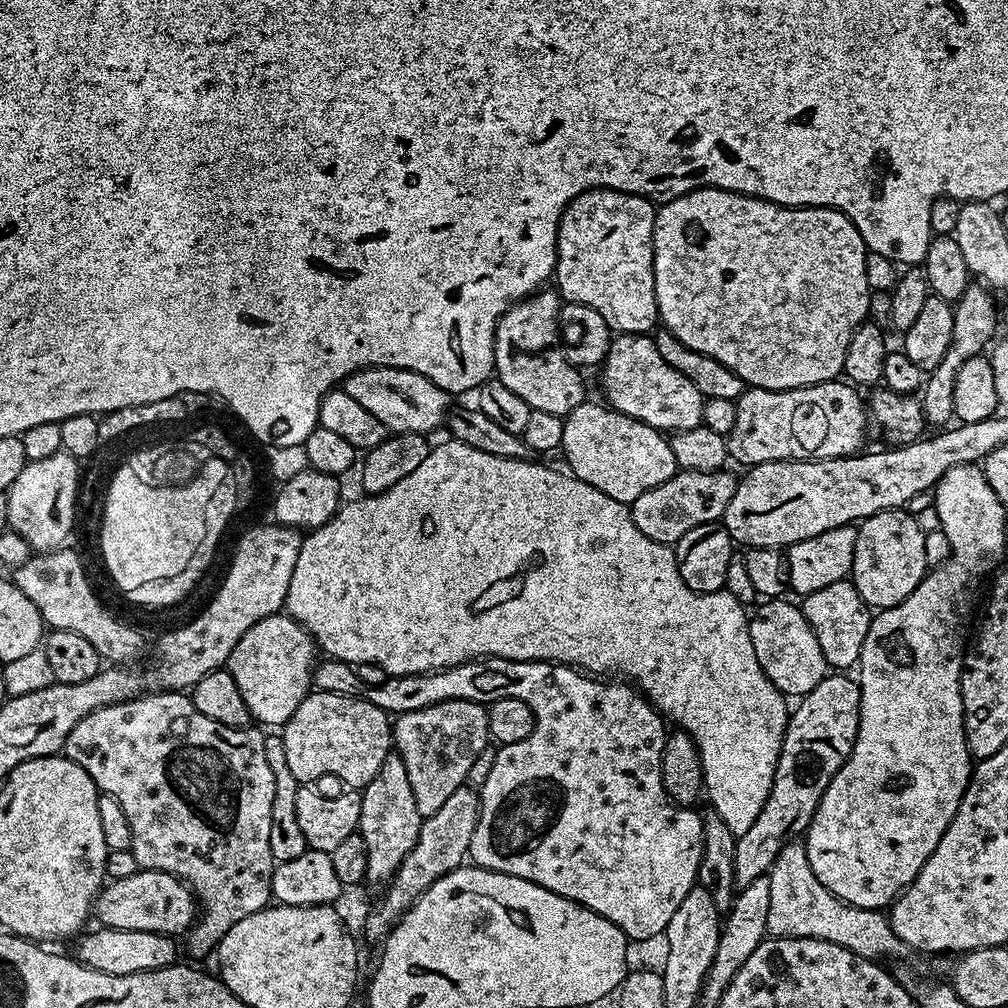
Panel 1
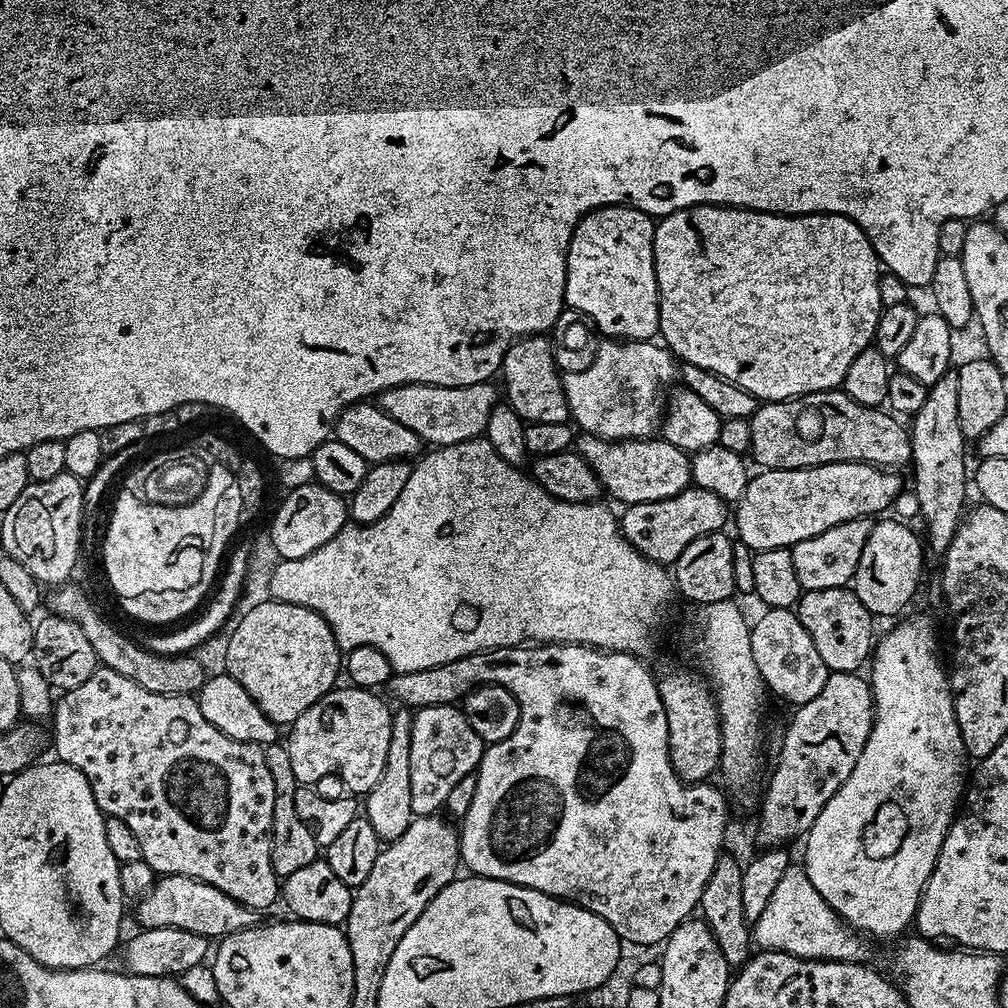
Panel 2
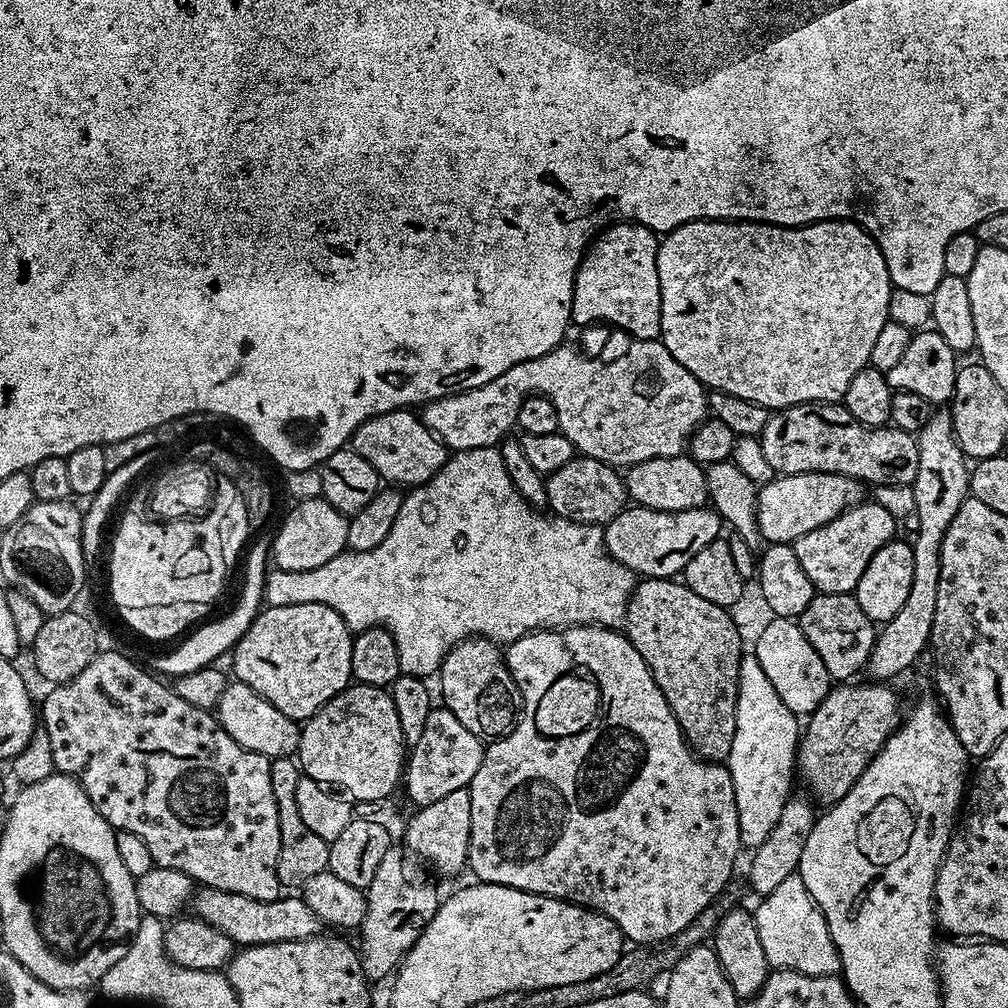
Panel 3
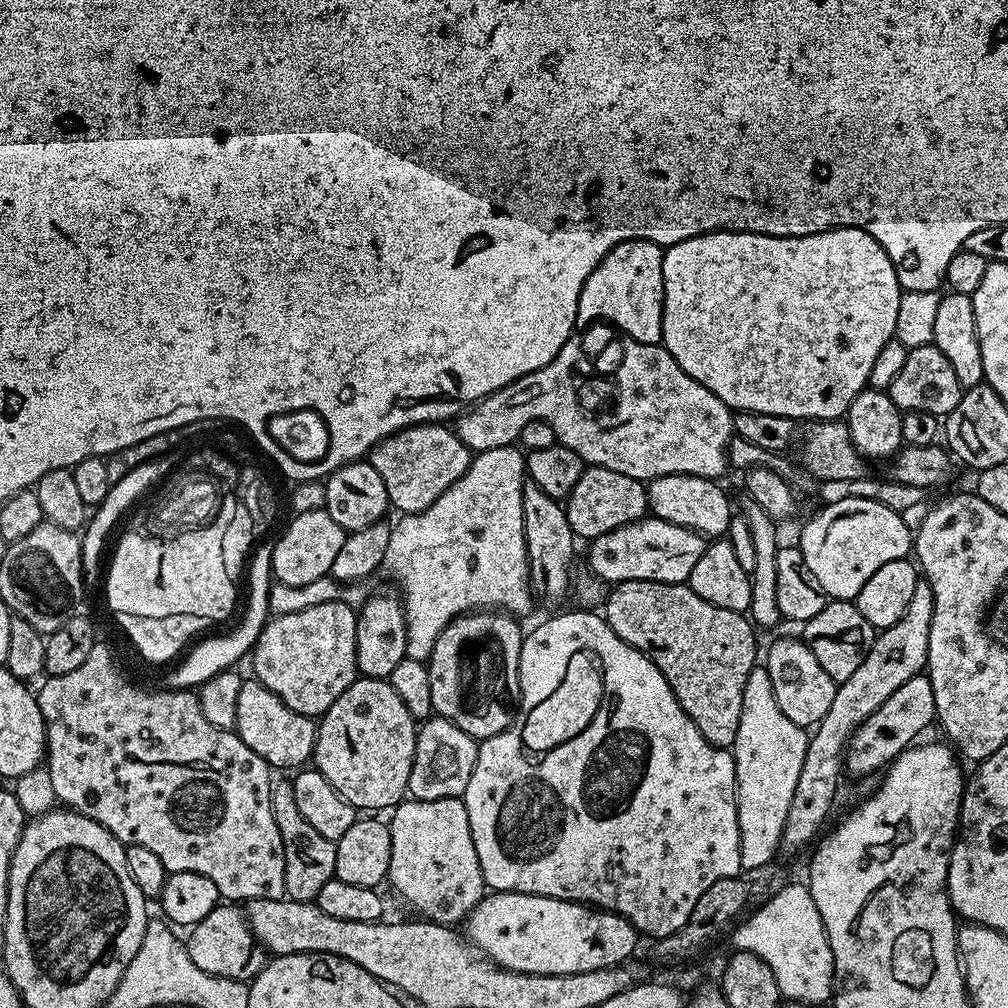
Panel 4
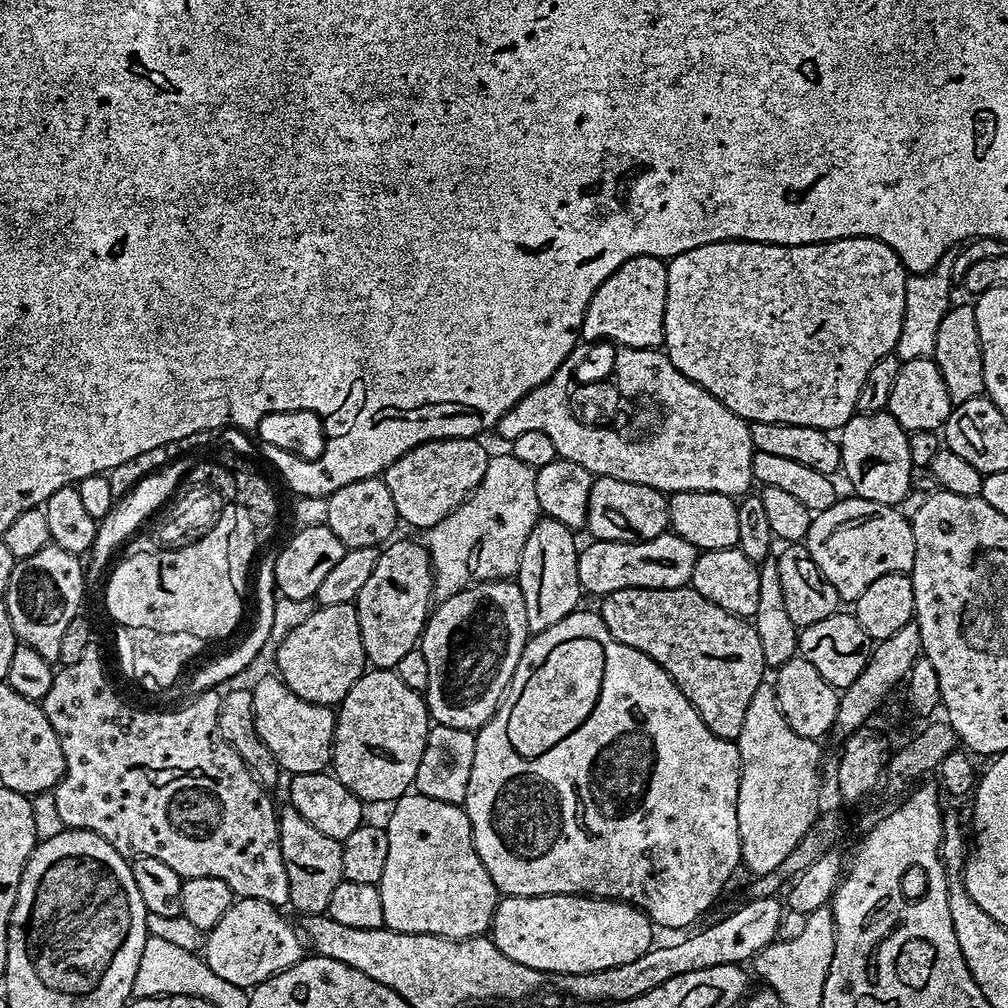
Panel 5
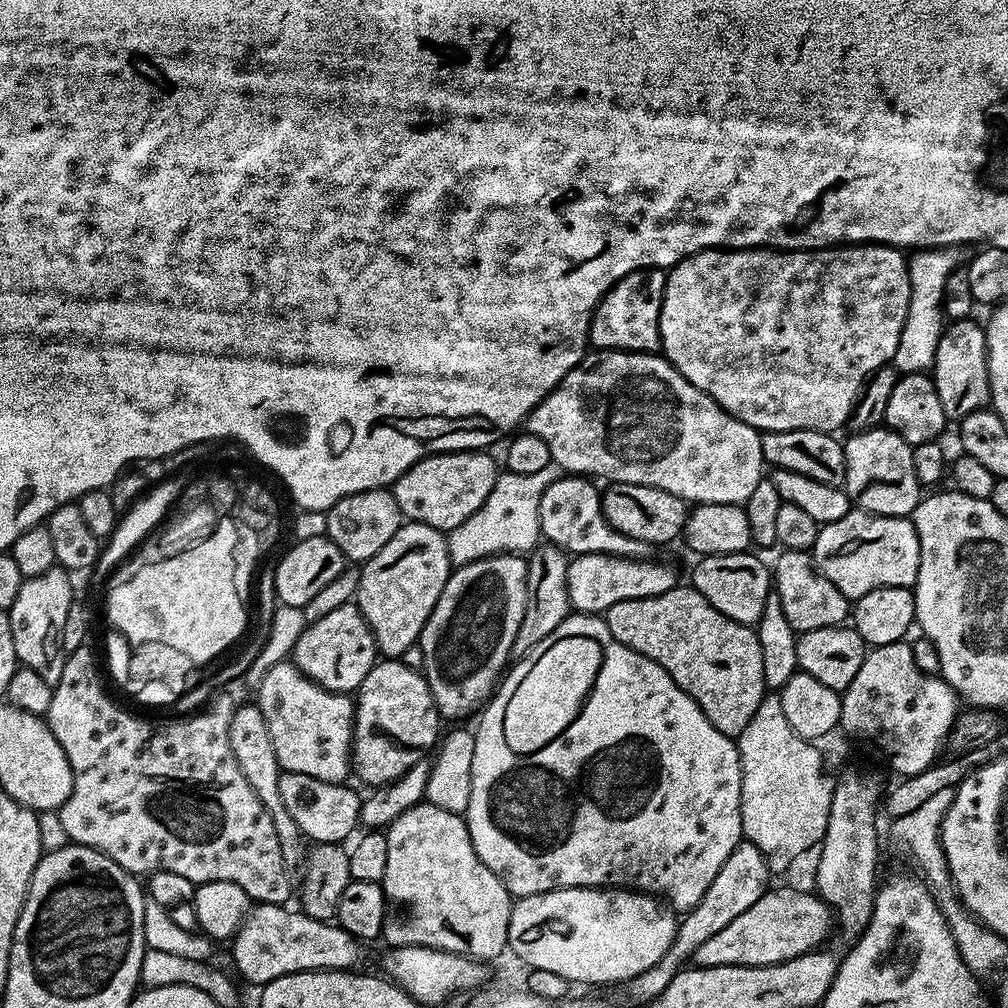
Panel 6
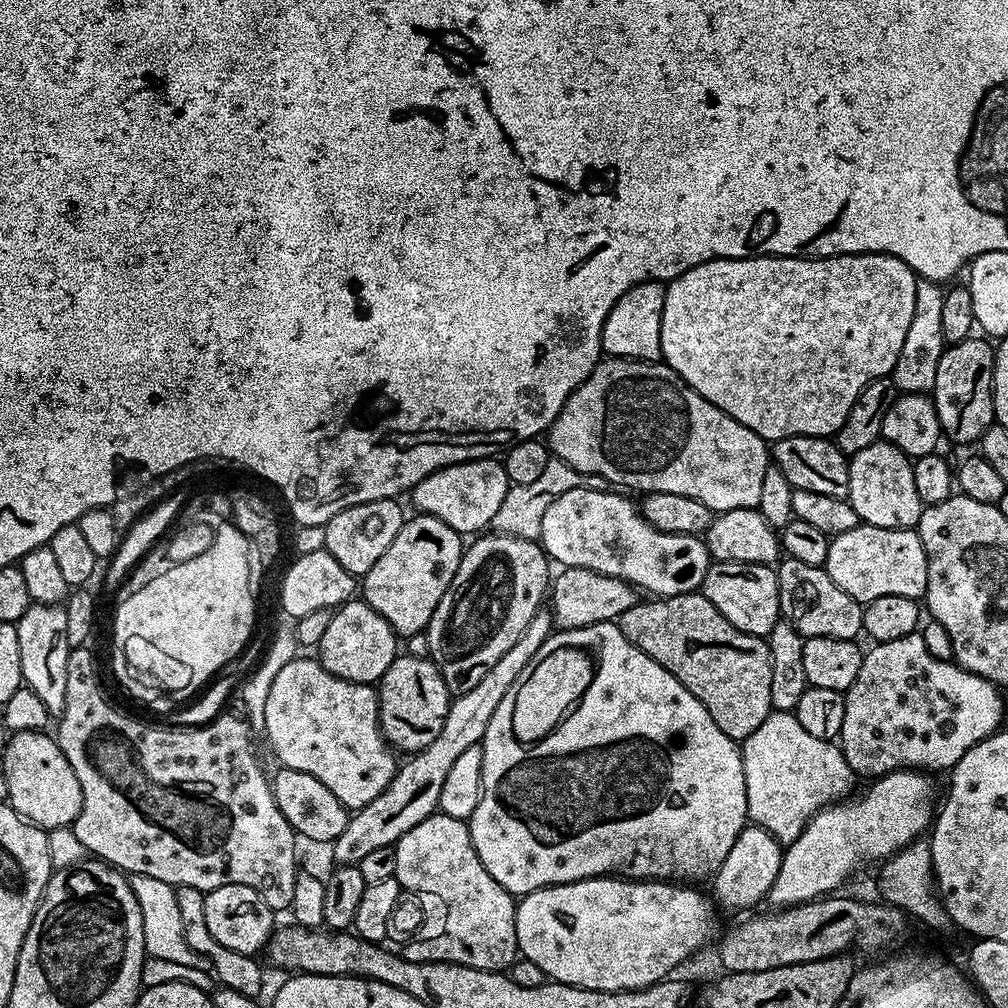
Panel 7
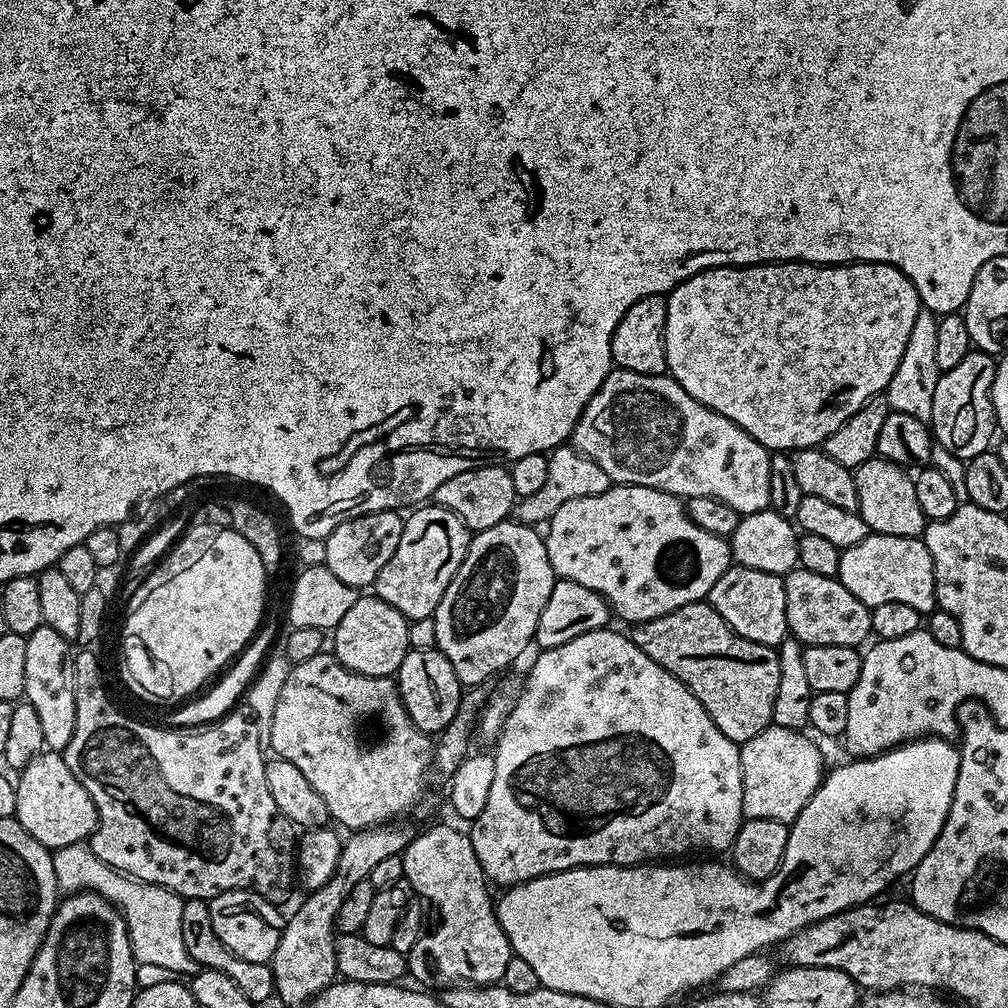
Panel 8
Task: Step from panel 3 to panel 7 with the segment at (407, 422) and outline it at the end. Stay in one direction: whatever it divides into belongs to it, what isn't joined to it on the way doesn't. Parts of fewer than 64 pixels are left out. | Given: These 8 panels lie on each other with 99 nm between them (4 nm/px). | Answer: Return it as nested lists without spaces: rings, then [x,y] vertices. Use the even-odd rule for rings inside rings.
[[[492,459],[458,462],[422,478],[422,482],[415,484],[410,493],[415,511],[438,518],[461,534],[483,533],[491,525],[494,514],[498,514],[498,506],[502,506],[510,487],[503,463]]]

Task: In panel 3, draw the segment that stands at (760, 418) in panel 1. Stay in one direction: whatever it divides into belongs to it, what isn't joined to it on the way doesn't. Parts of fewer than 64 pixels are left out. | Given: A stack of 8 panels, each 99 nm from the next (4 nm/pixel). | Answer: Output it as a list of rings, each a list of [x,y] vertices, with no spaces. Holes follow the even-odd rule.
[[[840,402],[795,404],[773,411],[758,439],[776,474],[842,474],[868,486],[885,484],[888,488],[911,486],[918,478],[920,442],[913,433],[891,426],[867,428]]]

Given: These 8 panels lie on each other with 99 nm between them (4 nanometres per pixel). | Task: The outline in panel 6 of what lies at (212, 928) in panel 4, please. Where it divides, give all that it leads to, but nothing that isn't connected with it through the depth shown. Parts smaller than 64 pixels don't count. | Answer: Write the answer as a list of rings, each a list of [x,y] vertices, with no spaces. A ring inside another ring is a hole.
[[[257,903],[249,911],[244,925],[230,941],[232,960],[240,971],[241,981],[263,986],[274,978],[295,972],[317,970],[356,970],[364,960],[365,945],[335,922],[315,920],[303,910],[291,912],[282,904]]]

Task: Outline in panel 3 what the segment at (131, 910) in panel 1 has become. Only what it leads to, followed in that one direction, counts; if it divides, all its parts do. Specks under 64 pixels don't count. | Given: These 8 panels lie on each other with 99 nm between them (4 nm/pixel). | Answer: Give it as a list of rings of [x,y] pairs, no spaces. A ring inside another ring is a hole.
[[[201,887],[190,901],[191,911],[197,920],[205,920],[210,926],[222,930],[232,939],[233,945],[273,944],[274,942],[294,942],[322,932],[320,919],[306,906],[306,902],[296,894],[281,895],[278,900],[255,900],[246,894],[230,894],[226,890]]]

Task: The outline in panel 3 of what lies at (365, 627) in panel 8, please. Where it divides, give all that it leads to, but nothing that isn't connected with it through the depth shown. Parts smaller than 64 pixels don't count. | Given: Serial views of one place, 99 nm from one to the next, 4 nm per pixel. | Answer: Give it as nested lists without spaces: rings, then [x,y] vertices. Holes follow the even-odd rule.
[[[302,602],[294,606],[267,606],[261,607],[257,616],[250,622],[249,629],[242,634],[241,638],[235,644],[230,652],[232,658],[232,668],[235,679],[241,680],[246,686],[250,686],[250,690],[254,690],[254,694],[262,694],[262,698],[266,698],[266,702],[270,702],[270,706],[274,706],[277,710],[282,710],[282,714],[286,714],[286,718],[297,722],[309,720],[314,713],[320,709],[323,704],[330,702],[330,698],[334,698],[341,690],[349,687],[352,680],[352,671],[350,670],[350,654],[352,653],[353,633],[349,632],[346,622],[338,614],[338,610],[330,610],[330,606],[322,606],[318,602]]]

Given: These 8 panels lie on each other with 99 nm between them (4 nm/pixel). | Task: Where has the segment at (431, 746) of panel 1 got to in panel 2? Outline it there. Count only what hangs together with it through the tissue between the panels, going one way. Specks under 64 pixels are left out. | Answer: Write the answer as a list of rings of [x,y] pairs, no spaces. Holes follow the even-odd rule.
[[[455,703],[450,704],[431,704],[425,708],[415,709],[412,717],[412,730],[410,732],[410,806],[413,813],[416,814],[436,814],[441,811],[448,803],[448,795],[450,790],[454,790],[457,782],[462,782],[462,778],[473,775],[480,766],[480,759],[484,756],[485,743],[481,740],[480,735],[474,730],[474,726],[470,726],[470,722],[465,718],[463,711]]]

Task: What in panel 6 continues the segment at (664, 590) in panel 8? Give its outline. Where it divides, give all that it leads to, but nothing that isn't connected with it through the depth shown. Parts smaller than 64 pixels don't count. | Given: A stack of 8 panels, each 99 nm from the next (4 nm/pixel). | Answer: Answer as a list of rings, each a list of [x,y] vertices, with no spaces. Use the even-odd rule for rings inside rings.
[[[564,474],[542,494],[540,503],[540,534],[549,544],[564,549],[565,553],[610,554],[611,556],[630,556],[644,558],[649,555],[649,545],[641,540],[626,538],[626,534],[616,532],[606,522],[600,505],[601,489],[595,488],[591,479],[579,474]]]

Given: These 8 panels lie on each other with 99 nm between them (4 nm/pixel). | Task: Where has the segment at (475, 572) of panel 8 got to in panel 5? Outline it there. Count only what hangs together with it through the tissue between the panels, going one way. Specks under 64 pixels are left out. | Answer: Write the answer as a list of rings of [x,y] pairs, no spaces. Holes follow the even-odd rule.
[[[515,579],[507,580],[485,580],[478,584],[469,584],[458,594],[450,598],[440,600],[439,603],[431,609],[428,623],[424,626],[424,632],[420,635],[418,649],[425,655],[427,669],[429,670],[429,682],[426,691],[428,701],[428,714],[435,723],[454,726],[455,728],[467,728],[469,730],[479,730],[483,724],[490,722],[490,718],[498,710],[504,693],[508,691],[510,682],[514,678],[514,670],[518,666],[518,658],[522,658],[522,650],[527,646],[530,639],[528,623],[526,622],[526,602],[522,602],[522,590]]]

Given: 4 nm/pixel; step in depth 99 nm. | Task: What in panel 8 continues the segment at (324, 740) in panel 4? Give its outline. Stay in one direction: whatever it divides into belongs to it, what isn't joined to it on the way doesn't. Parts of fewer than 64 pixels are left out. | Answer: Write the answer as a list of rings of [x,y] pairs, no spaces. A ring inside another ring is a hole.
[[[413,648],[408,651],[394,679],[400,690],[400,700],[404,703],[404,709],[410,714],[418,730],[439,734],[446,726],[450,726],[460,709],[462,685],[454,674],[454,666],[450,666],[450,662],[441,654],[439,648]]]

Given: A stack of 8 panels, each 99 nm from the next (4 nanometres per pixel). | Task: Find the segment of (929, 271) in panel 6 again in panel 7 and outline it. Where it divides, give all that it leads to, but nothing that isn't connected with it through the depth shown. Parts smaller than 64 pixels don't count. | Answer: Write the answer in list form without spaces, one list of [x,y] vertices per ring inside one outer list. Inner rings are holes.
[[[935,280],[916,281],[914,294],[914,318],[910,318],[910,330],[906,330],[906,339],[898,353],[898,362],[893,366],[890,379],[901,393],[931,393],[934,378],[938,374],[938,362],[946,347],[942,338],[942,298],[945,289]]]

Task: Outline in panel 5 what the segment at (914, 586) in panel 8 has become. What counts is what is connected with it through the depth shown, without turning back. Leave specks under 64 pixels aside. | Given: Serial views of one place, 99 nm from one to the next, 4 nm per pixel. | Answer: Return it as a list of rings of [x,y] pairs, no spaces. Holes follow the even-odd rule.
[[[855,494],[849,497],[849,500],[837,499],[836,504],[830,506],[830,510],[822,510],[813,515],[812,525],[806,537],[806,547],[810,558],[814,558],[818,570],[822,570],[830,586],[834,586],[841,601],[855,602],[862,590],[866,590],[866,586],[874,582],[874,578],[882,578],[882,574],[891,572],[911,573],[914,566],[914,534],[909,517],[903,516],[899,507],[863,500]]]

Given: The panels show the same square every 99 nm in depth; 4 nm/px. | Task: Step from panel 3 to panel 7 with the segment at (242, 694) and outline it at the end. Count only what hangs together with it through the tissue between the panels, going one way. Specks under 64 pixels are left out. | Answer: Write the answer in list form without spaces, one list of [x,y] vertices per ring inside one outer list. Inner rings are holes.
[[[297,658],[286,662],[286,666],[282,666],[282,670],[278,670],[278,675],[274,677],[274,682],[270,686],[270,694],[266,697],[266,714],[262,731],[268,735],[268,744],[272,747],[273,754],[280,759],[279,763],[283,767],[302,770],[306,774],[314,774],[314,778],[318,778],[318,782],[322,782],[322,786],[330,786],[330,794],[334,794],[334,798],[338,798],[338,802],[342,802],[349,810],[355,810],[374,802],[374,798],[378,798],[378,794],[382,794],[382,790],[386,790],[386,786],[390,786],[390,782],[396,774],[397,753],[393,751],[388,741],[384,739],[384,733],[380,731],[380,697],[377,689],[371,684],[355,684],[330,674],[330,670],[322,667],[319,659],[316,658],[312,658],[312,660]]]

